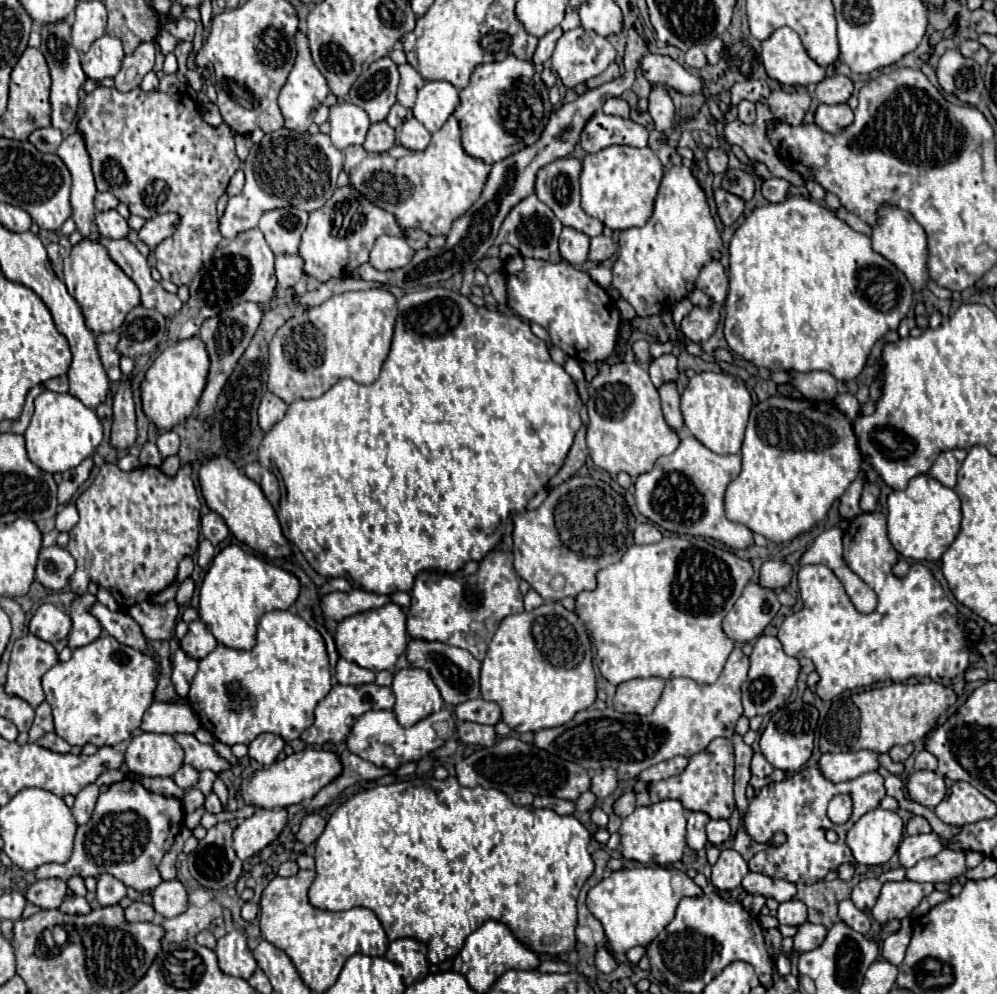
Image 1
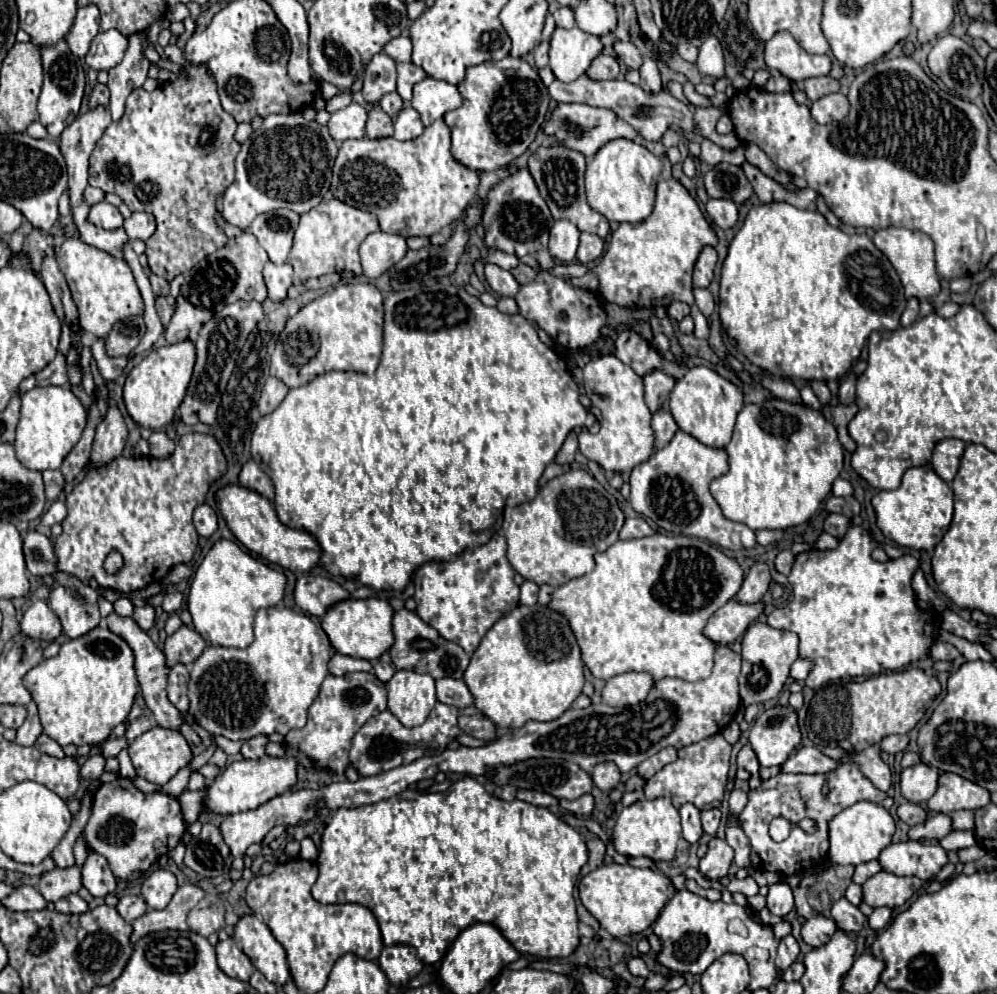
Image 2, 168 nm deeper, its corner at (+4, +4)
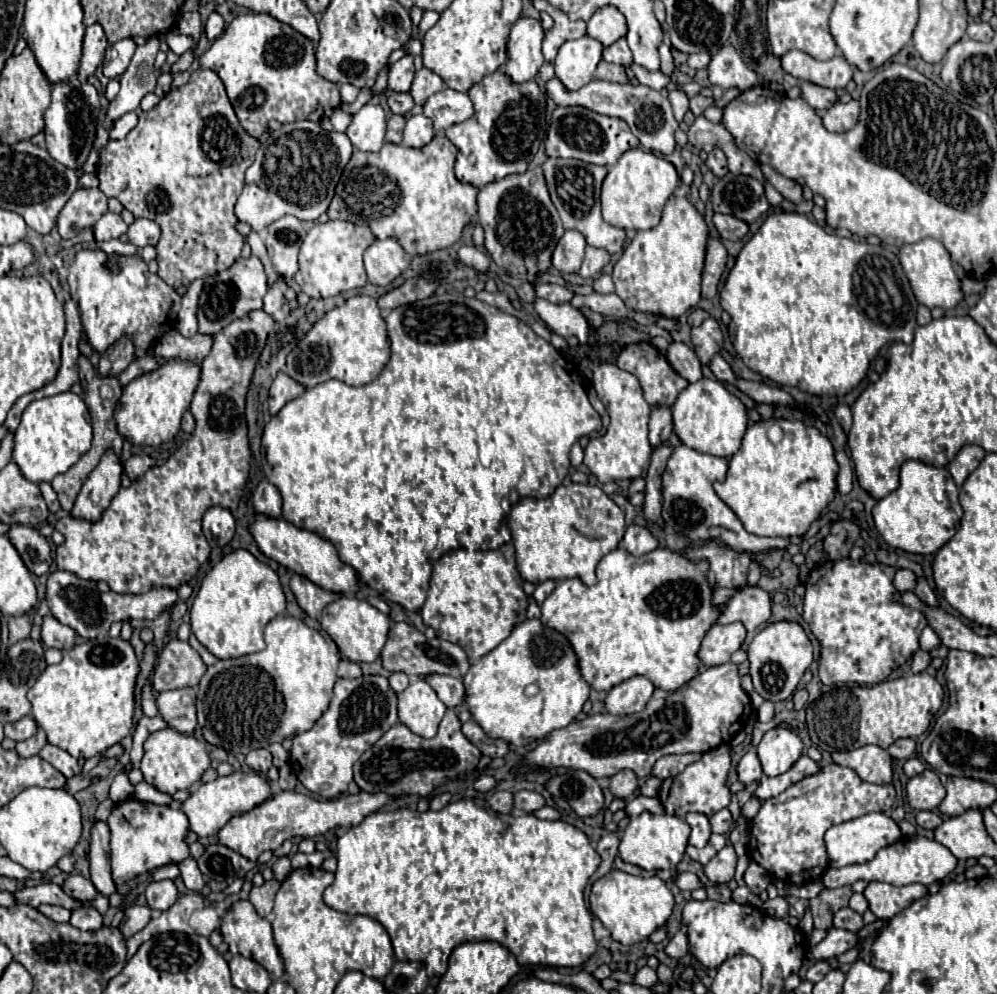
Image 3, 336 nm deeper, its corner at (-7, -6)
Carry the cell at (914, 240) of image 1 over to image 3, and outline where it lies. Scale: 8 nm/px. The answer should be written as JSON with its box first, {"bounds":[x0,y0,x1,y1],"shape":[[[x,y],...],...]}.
{"bounds":[898,238,964,308],"shape":[[[926,238],[926,240],[920,240],[916,244],[908,244],[900,250],[898,254],[900,262],[902,262],[902,268],[912,284],[912,290],[916,294],[916,300],[928,308],[954,308],[958,302],[964,300],[964,292],[962,292],[962,286],[960,286],[960,280],[954,272],[954,266],[952,266],[952,258],[950,258],[950,252],[946,252],[944,244],[934,240],[934,238]]]}

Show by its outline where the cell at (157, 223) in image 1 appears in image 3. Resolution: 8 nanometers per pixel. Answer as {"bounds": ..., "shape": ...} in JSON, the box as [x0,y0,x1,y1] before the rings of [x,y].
{"bounds":[126,218,160,248],"shape":[[[136,218],[130,226],[128,226],[128,232],[126,232],[128,240],[138,246],[138,248],[144,248],[146,244],[152,244],[156,246],[158,238],[160,238],[160,226],[154,222],[154,220],[148,220],[148,218]]]}

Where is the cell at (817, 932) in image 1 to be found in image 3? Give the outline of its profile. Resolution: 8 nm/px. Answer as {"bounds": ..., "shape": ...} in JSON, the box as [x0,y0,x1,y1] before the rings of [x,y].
{"bounds":[810,928,858,960],"shape":[[[830,928],[828,930],[828,936],[820,944],[816,944],[812,948],[810,956],[814,960],[830,960],[830,958],[836,958],[836,956],[844,954],[846,950],[850,950],[856,942],[858,942],[858,938],[856,938],[854,932]]]}

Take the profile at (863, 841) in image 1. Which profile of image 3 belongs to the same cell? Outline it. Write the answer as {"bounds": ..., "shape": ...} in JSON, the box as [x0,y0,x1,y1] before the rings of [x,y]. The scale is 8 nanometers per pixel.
{"bounds":[824,812,902,868],"shape":[[[870,812],[866,816],[850,820],[850,822],[842,822],[838,826],[828,828],[826,834],[824,834],[826,852],[828,852],[832,868],[842,868],[842,866],[850,866],[850,864],[870,862],[880,848],[890,846],[890,844],[898,842],[900,838],[902,838],[902,832],[900,832],[898,824],[890,816],[886,816],[882,812]]]}

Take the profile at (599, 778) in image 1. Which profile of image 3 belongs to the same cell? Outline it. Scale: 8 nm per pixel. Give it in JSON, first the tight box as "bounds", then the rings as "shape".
{"bounds":[610,770,638,798],"shape":[[[620,770],[610,778],[610,792],[616,798],[630,798],[638,788],[638,778],[630,770]]]}

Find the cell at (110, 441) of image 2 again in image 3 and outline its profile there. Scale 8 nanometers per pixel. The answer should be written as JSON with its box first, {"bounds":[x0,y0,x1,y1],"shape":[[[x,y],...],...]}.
{"bounds":[70,452,122,520],"shape":[[[106,452],[100,464],[84,482],[74,508],[70,510],[70,516],[80,520],[98,520],[98,516],[102,516],[102,512],[106,510],[106,504],[110,504],[110,500],[118,492],[120,476],[122,462],[112,452]]]}

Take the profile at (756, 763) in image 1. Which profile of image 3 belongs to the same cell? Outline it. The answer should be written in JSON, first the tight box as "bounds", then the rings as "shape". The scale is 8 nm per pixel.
{"bounds":[736,748,762,784],"shape":[[[754,748],[742,756],[742,760],[736,766],[736,772],[738,772],[738,780],[742,784],[752,784],[762,778],[762,766],[760,766],[760,760],[758,760],[758,754]]]}

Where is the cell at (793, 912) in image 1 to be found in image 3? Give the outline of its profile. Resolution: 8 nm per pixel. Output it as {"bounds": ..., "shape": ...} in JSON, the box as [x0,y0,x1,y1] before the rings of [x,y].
{"bounds":[762,896,790,918],"shape":[[[776,896],[776,898],[766,900],[762,908],[764,908],[766,914],[770,914],[770,916],[784,918],[784,916],[788,916],[788,908],[790,908],[790,906],[788,906],[788,902],[786,902],[782,896]]]}

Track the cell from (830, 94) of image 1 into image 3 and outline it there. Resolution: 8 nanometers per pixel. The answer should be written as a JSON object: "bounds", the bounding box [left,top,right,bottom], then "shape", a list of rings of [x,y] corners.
{"bounds":[802,82,838,110],"shape":[[[802,82],[802,98],[816,110],[824,110],[824,108],[830,108],[838,96],[834,90],[830,88],[822,88],[818,84],[812,84],[812,82]]]}

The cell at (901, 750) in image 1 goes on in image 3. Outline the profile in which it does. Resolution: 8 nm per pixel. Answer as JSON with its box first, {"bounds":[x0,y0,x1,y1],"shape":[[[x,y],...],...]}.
{"bounds":[888,738,916,760],"shape":[[[912,738],[896,740],[896,742],[888,748],[888,752],[890,752],[892,758],[904,758],[904,760],[908,760],[908,758],[912,758],[914,752],[916,752],[916,742],[914,742]]]}

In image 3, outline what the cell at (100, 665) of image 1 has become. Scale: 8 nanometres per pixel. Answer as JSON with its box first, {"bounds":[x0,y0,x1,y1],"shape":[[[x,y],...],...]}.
{"bounds":[26,636,138,758],"shape":[[[102,636],[82,642],[72,650],[64,652],[62,662],[48,666],[26,696],[32,704],[32,716],[36,724],[46,732],[50,744],[66,750],[74,758],[92,758],[108,750],[112,744],[118,744],[126,734],[130,734],[134,716],[136,676],[138,676],[138,658],[132,646],[122,638]]]}

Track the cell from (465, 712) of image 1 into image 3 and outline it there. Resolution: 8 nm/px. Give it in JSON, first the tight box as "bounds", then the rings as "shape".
{"bounds":[424,674,464,708],"shape":[[[430,674],[430,676],[424,676],[424,680],[434,688],[438,698],[448,708],[464,704],[464,684],[462,684],[460,678],[442,676],[442,674]]]}

